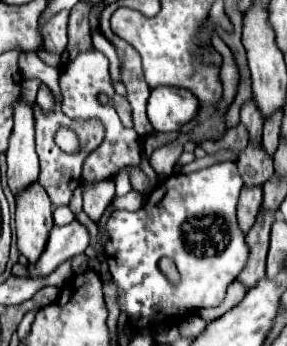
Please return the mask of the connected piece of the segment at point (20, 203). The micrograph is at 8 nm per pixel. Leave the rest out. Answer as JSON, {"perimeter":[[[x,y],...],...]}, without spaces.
{"perimeter":[[[32,182],[16,196],[18,250],[28,258],[28,262],[36,262],[40,250],[44,250],[48,230],[54,226],[53,210],[46,190],[38,182]]]}

